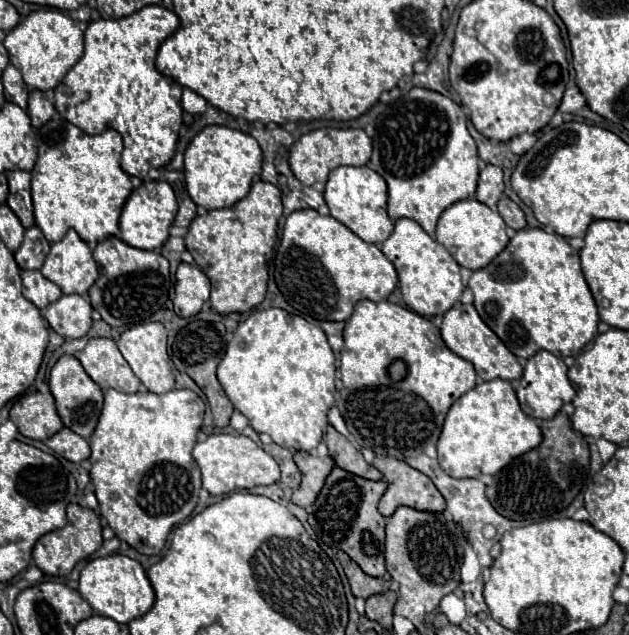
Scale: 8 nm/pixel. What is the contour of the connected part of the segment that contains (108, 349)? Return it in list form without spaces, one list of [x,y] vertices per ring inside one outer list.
[[[95,337],[89,339],[83,351],[79,351],[79,361],[87,375],[105,391],[117,389],[123,393],[137,393],[141,383],[135,379],[135,373],[127,363],[123,363],[123,355],[113,339]]]

